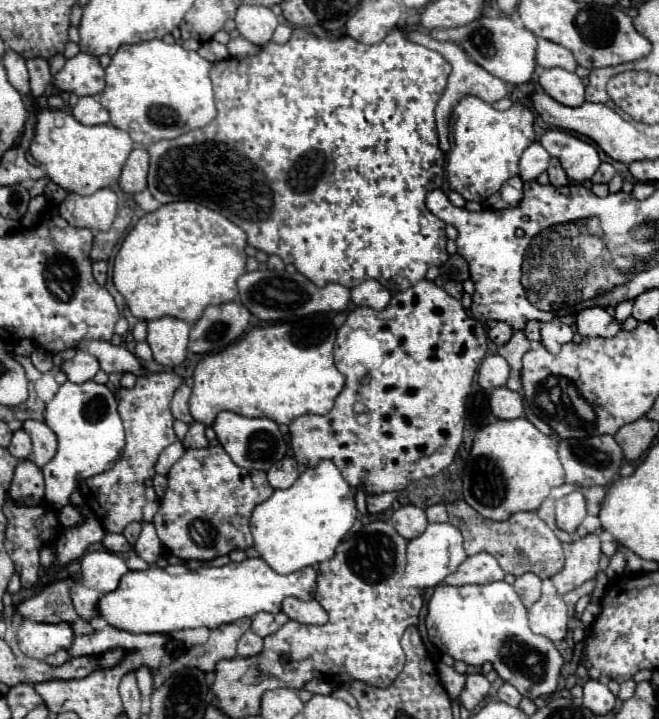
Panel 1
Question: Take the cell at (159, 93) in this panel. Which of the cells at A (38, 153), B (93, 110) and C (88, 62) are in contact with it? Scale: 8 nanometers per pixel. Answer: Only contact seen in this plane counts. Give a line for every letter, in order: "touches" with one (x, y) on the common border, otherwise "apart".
A: touches (124, 130)
B: touches (104, 108)
C: touches (105, 82)

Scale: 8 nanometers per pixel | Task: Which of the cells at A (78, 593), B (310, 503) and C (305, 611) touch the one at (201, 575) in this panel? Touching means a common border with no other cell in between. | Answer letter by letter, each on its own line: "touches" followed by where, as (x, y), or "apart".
A: touches (98, 605)
B: touches (278, 572)
C: touches (295, 598)

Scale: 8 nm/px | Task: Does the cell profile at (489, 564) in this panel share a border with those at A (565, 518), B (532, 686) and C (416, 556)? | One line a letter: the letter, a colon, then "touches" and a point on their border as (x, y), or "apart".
A: apart
B: touches (471, 584)
C: touches (453, 571)

